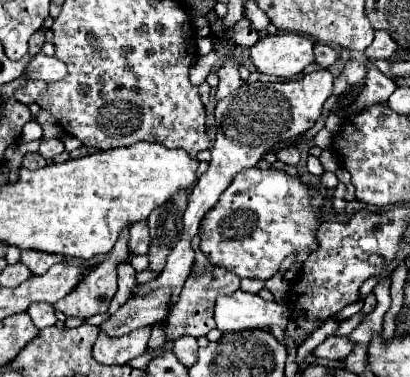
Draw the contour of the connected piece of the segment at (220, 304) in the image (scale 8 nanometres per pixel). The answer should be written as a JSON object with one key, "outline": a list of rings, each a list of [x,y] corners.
{"outline":[[[238,289],[234,295],[216,299],[214,319],[216,327],[222,333],[270,329],[272,325],[284,329],[288,325],[288,307],[278,305],[274,301],[264,301],[256,293],[246,293]]]}

